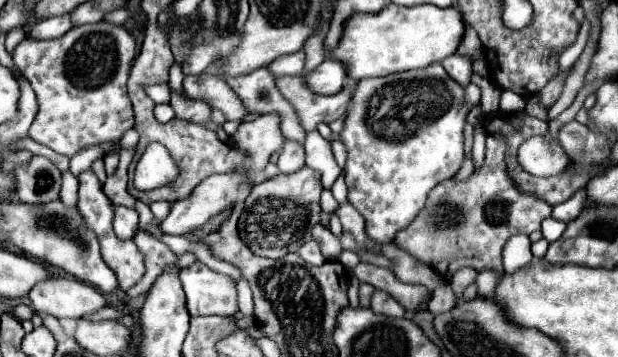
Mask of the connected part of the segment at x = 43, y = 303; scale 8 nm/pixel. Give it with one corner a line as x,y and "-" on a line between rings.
46,278
28,294
38,314
62,318
84,318
106,304
106,298
92,286
72,278

